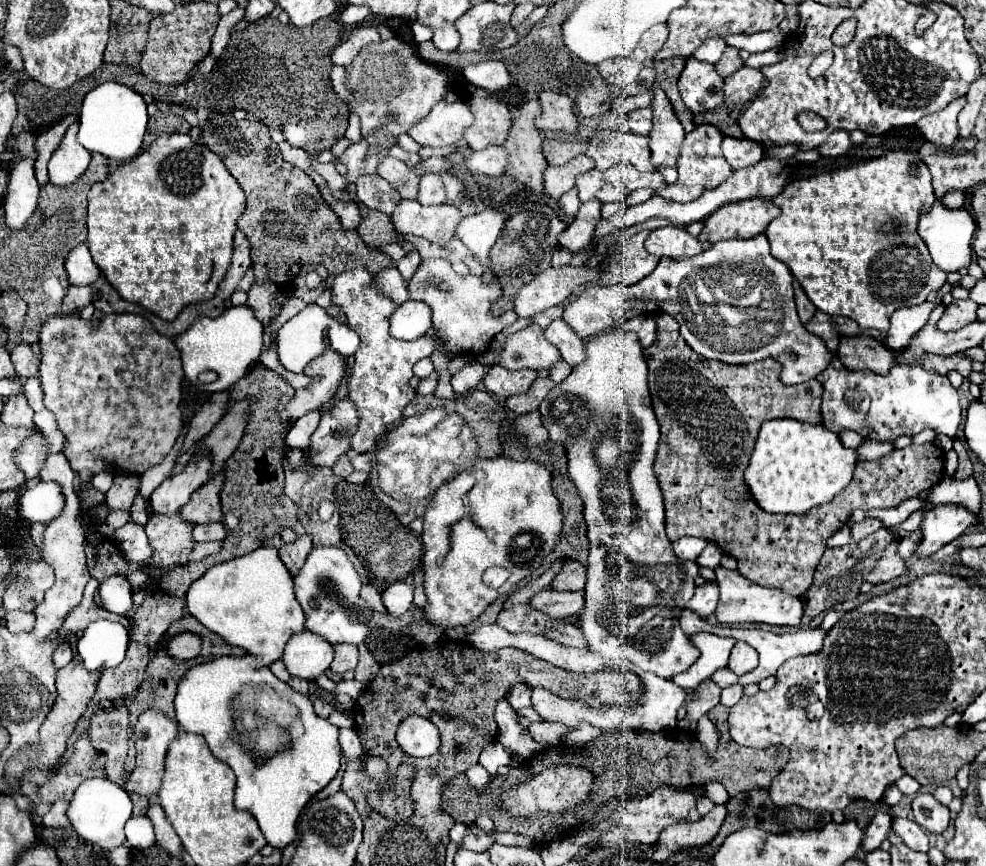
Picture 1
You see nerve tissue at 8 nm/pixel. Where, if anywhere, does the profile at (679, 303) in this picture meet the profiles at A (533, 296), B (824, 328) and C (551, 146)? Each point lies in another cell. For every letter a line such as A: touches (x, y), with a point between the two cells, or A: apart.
A: touches (586, 284)
B: touches (819, 338)
C: apart

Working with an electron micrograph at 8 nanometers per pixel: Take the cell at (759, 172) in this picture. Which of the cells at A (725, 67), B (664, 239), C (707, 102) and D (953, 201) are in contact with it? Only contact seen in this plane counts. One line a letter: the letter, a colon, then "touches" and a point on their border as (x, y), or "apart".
A: apart
B: touches (680, 225)
C: apart
D: apart

